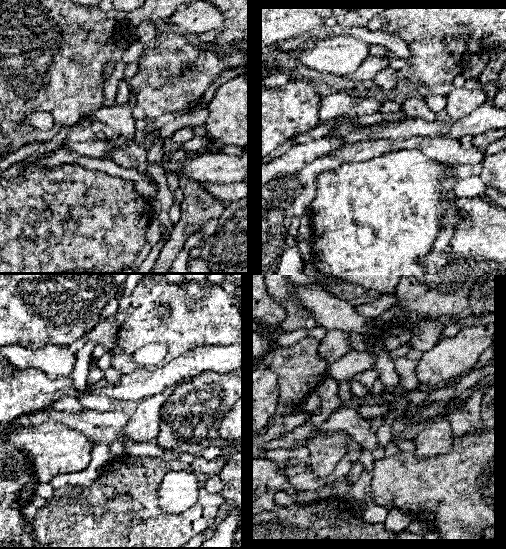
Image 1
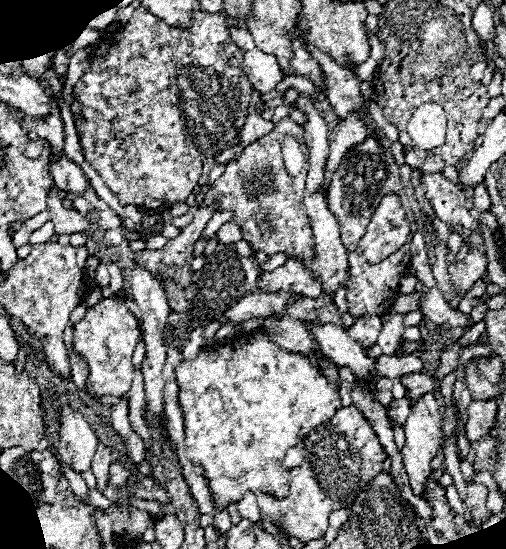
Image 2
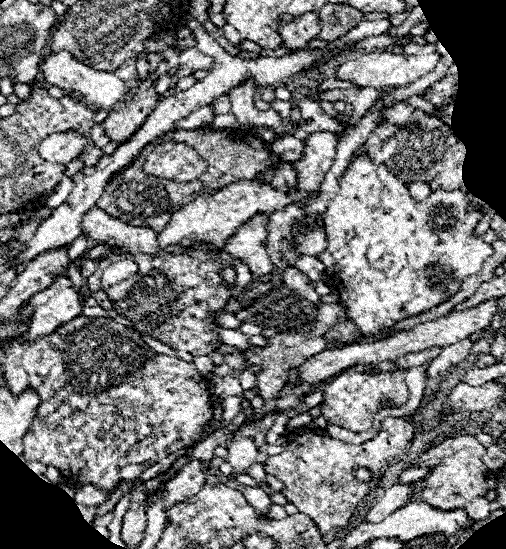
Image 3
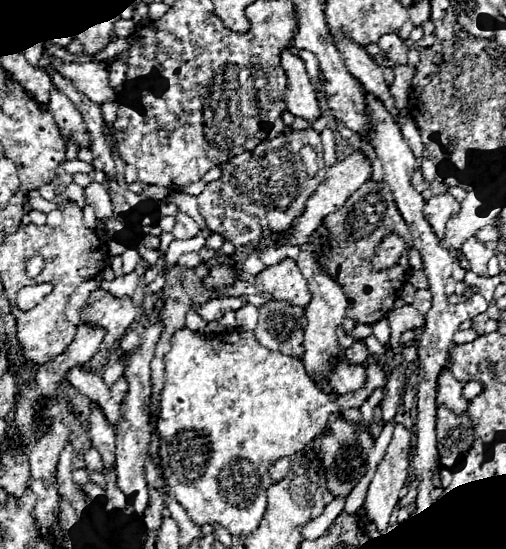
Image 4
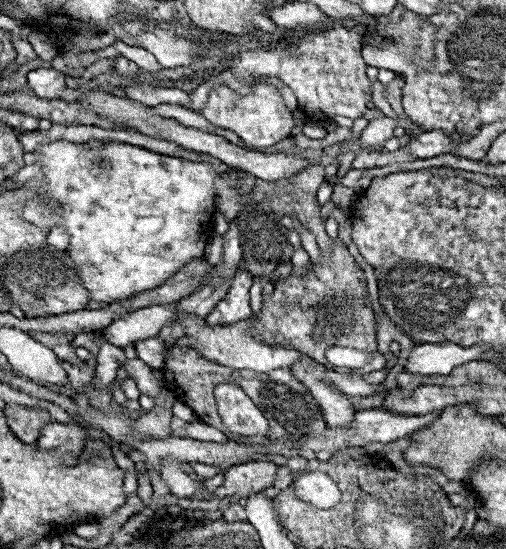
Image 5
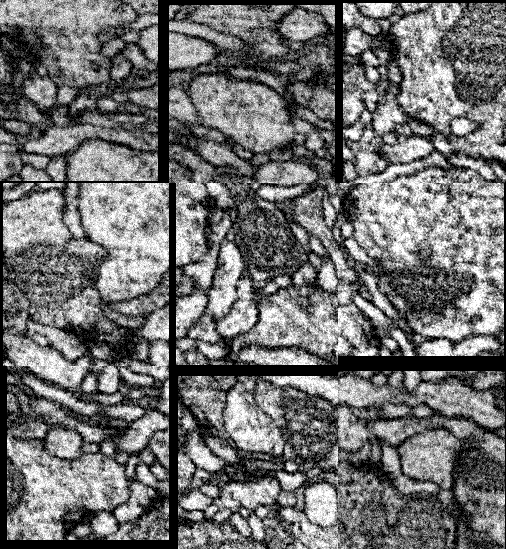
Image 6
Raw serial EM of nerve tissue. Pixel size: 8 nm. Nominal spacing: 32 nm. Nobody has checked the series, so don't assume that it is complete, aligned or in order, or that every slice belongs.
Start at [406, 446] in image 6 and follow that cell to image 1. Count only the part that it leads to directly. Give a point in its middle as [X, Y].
[53, 448]

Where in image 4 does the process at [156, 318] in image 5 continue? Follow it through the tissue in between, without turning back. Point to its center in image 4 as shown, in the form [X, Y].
[345, 378]

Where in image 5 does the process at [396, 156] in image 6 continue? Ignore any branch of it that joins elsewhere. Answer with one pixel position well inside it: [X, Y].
[432, 144]

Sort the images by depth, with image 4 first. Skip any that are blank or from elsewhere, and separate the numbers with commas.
4, 3, 5, 2, 1, 6

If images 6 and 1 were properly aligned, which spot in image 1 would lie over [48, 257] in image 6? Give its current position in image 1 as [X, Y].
[468, 267]

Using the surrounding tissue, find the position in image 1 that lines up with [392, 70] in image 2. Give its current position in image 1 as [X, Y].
[109, 481]

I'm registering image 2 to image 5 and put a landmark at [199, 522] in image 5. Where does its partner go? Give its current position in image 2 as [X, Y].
[503, 231]

